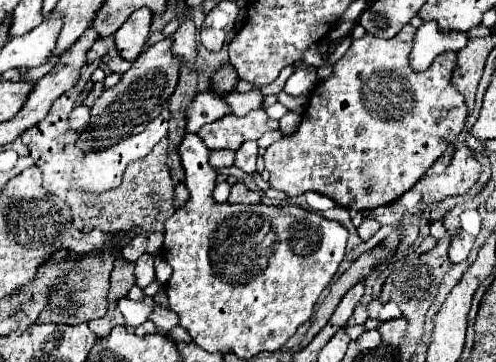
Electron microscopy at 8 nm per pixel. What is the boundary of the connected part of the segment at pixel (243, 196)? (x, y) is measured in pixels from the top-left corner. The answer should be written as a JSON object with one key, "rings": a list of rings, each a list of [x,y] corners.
{"rings":[[[243,183],[233,185],[231,195],[229,195],[229,203],[259,203],[259,201],[261,201],[261,193],[251,191],[251,189],[249,189],[247,185],[243,185]]]}

